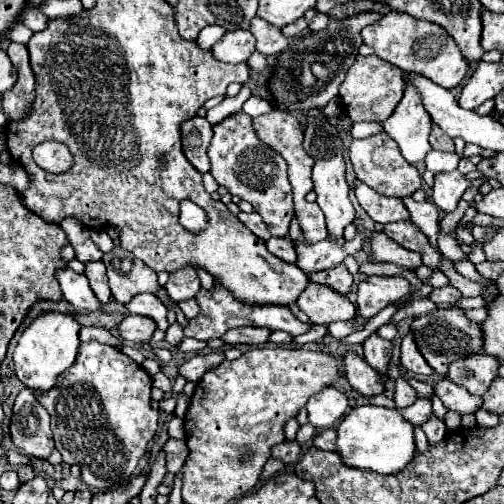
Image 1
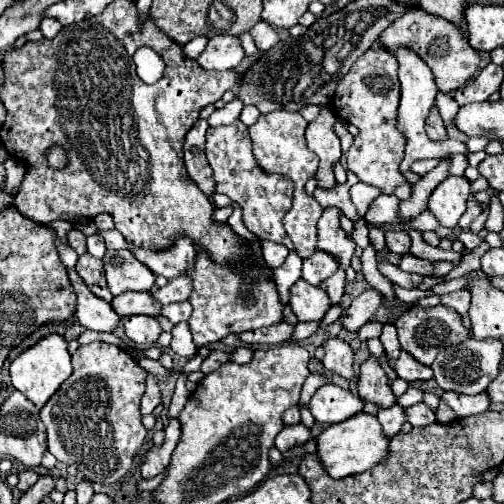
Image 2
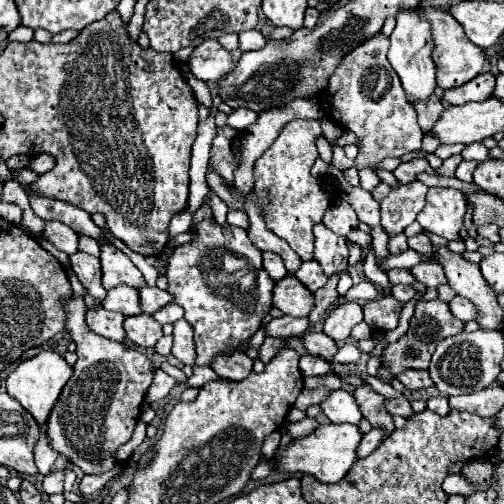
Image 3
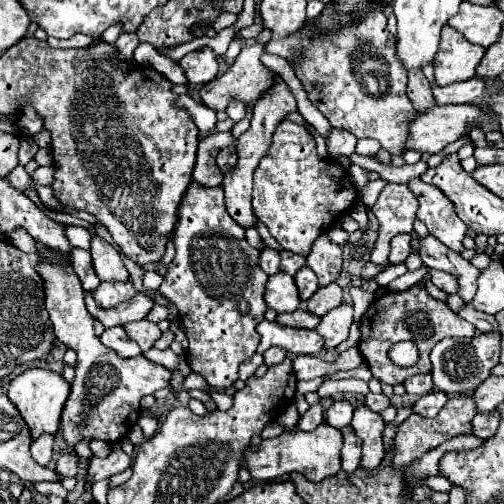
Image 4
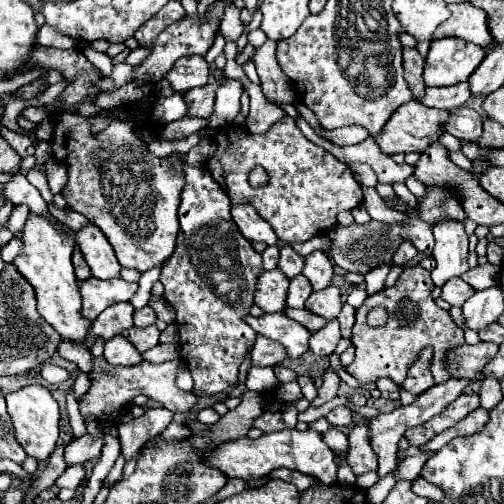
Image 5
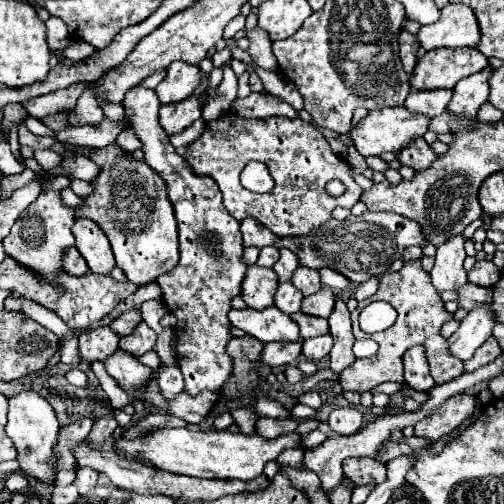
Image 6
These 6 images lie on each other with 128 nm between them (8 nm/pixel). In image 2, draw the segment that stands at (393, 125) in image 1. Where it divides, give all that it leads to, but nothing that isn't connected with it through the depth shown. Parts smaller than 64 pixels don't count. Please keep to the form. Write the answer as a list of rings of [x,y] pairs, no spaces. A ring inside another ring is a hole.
[[[400,50],[396,52],[396,60],[400,64],[398,68],[398,78],[400,78],[400,86],[402,86],[402,98],[400,98],[400,108],[398,108],[398,118],[396,118],[396,130],[404,134],[406,138],[406,154],[404,160],[400,164],[400,170],[406,172],[410,170],[410,166],[416,160],[424,160],[424,158],[440,158],[446,154],[466,154],[466,146],[462,142],[452,142],[452,140],[444,140],[444,142],[434,142],[428,140],[424,124],[426,124],[426,116],[430,112],[430,108],[434,106],[434,98],[438,94],[438,88],[434,84],[432,72],[430,68],[410,50]]]

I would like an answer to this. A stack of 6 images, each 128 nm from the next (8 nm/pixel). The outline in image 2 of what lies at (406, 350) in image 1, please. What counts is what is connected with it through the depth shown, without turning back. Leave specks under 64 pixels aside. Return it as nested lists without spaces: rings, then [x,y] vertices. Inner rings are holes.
[[[402,350],[400,358],[392,364],[392,368],[396,370],[396,374],[408,382],[414,380],[430,380],[432,378],[432,368],[420,364],[416,358],[412,358],[408,352]]]

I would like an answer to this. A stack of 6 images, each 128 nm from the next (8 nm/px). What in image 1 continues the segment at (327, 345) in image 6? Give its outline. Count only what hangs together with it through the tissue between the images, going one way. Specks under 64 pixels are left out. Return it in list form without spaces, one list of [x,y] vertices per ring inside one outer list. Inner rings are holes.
[[[366,276],[358,286],[358,310],[364,318],[376,316],[388,304],[406,300],[412,286],[402,276]]]

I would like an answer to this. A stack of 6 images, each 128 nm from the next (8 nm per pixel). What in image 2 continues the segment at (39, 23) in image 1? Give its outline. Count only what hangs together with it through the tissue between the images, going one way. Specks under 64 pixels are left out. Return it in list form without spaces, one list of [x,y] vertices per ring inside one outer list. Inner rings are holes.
[[[42,18],[38,30],[44,34],[44,38],[54,38],[62,30],[62,24],[54,18]]]

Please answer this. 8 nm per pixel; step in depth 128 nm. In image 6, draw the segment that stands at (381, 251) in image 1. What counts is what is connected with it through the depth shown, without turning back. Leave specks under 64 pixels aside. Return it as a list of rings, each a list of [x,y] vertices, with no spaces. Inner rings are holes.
[[[464,284],[456,290],[458,294],[458,306],[460,308],[474,308],[476,304],[482,304],[482,302],[492,302],[492,292],[488,288],[480,288],[480,286],[474,286],[474,284]]]

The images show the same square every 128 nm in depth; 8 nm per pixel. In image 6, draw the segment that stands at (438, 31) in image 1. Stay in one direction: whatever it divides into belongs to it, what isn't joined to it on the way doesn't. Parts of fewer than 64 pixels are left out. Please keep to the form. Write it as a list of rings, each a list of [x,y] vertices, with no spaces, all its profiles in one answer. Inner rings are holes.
[[[434,48],[420,60],[410,78],[414,90],[454,88],[462,78],[488,66],[488,58],[476,48]]]

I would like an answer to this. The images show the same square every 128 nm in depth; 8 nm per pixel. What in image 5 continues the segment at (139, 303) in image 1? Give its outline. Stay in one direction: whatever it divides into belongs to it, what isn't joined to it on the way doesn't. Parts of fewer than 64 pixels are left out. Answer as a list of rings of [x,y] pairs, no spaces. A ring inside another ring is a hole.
[[[88,278],[80,282],[80,294],[82,294],[82,314],[88,320],[94,320],[104,308],[116,304],[116,302],[128,302],[138,290],[136,282],[126,282],[122,278],[112,280],[100,280],[100,278]]]

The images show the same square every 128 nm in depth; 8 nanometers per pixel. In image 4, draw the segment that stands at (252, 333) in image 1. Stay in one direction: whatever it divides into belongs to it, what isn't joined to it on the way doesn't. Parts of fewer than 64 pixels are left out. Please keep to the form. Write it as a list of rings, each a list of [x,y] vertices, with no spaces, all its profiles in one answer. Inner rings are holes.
[[[298,308],[292,314],[278,314],[276,322],[282,326],[290,326],[290,328],[316,328],[320,324],[318,316],[312,316],[306,308]]]

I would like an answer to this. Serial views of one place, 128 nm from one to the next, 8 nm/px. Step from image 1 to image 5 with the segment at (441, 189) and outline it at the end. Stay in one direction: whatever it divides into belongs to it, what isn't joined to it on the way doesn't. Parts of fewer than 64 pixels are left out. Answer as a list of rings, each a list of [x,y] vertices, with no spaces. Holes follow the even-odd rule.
[[[410,176],[410,178],[406,180],[406,186],[408,186],[408,190],[410,190],[418,200],[424,200],[424,196],[428,196],[428,188],[426,188],[424,184],[420,184],[414,176]],[[442,218],[432,226],[436,246],[434,260],[436,267],[431,271],[432,282],[442,286],[454,276],[462,276],[468,270],[468,236],[464,224],[452,218]]]

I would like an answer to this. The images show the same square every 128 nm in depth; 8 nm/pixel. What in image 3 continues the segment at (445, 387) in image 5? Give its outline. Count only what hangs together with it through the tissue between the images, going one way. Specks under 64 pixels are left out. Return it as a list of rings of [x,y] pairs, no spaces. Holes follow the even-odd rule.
[[[438,396],[438,398],[430,398],[428,402],[428,410],[440,414],[440,416],[448,416],[450,414],[450,404],[448,404],[448,398],[446,396]]]

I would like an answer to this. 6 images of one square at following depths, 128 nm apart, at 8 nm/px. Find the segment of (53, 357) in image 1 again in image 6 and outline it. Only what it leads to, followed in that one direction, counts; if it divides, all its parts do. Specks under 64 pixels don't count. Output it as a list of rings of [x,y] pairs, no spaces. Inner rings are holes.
[[[28,390],[28,392],[18,392],[10,398],[10,410],[8,410],[8,424],[6,424],[6,434],[8,438],[14,442],[16,450],[18,450],[18,462],[20,462],[20,470],[26,472],[28,476],[34,476],[46,484],[54,484],[54,476],[56,470],[52,468],[54,464],[54,444],[58,438],[58,420],[54,414],[54,408],[48,404],[46,398],[42,398],[38,392]]]

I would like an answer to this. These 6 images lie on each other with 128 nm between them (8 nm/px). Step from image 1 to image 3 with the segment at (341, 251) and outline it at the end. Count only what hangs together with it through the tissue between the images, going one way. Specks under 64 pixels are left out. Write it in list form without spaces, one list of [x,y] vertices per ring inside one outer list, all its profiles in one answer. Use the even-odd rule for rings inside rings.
[[[360,170],[360,186],[368,192],[372,192],[380,184],[380,178],[372,170]],[[308,260],[308,262],[302,262],[302,266],[298,268],[296,272],[296,278],[312,292],[316,292],[318,288],[324,286],[326,282],[326,274],[324,270],[320,268],[320,264],[316,260]]]

